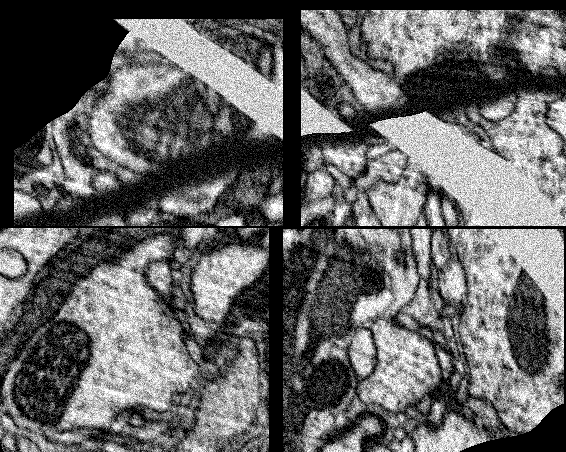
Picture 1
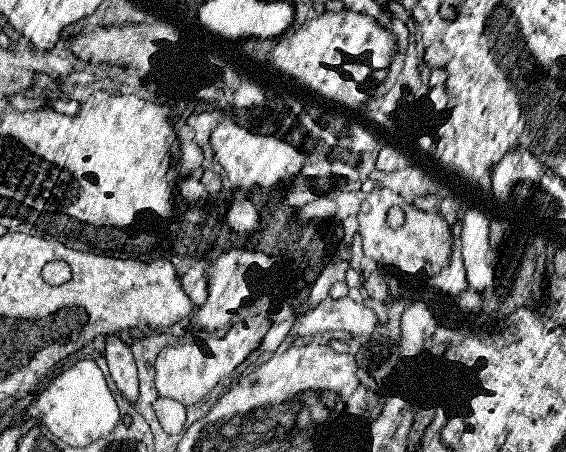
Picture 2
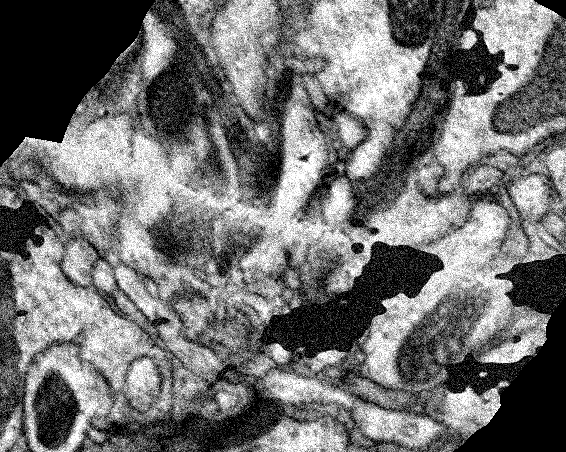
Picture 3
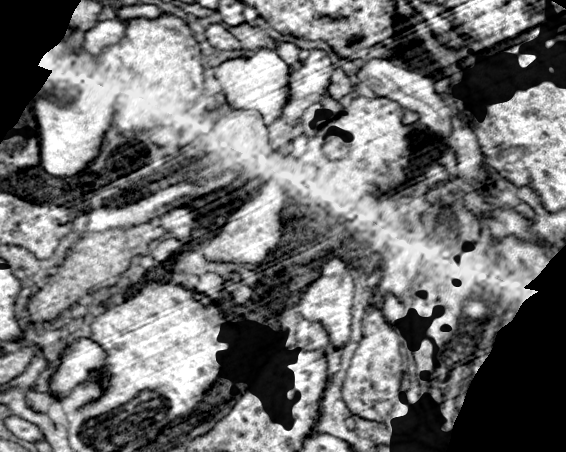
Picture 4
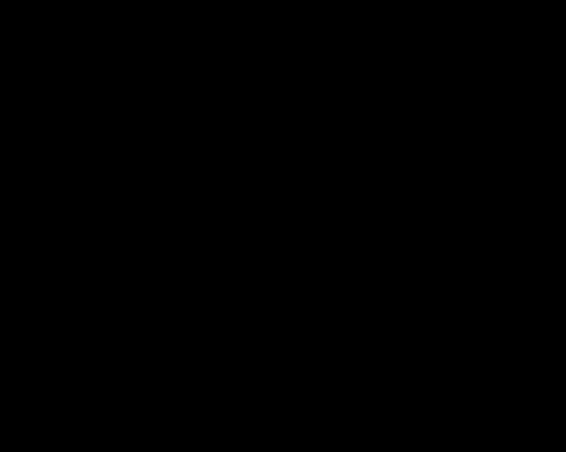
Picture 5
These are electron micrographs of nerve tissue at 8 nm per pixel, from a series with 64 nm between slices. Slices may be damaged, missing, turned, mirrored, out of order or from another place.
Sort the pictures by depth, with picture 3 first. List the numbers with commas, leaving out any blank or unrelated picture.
3, 1, 2, 4

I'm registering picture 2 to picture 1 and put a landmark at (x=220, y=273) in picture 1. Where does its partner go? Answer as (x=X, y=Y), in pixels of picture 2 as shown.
(x=245, y=162)

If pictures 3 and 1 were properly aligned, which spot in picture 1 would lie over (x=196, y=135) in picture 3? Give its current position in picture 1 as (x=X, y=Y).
(x=319, y=348)

